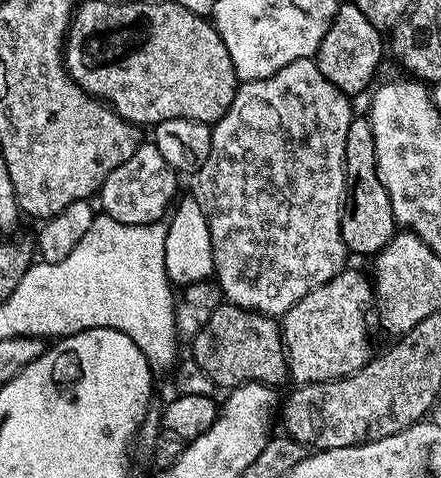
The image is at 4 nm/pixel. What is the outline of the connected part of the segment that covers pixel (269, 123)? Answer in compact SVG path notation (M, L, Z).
M316 59L296 60L283 66L283 70L271 74L271 78L244 81L238 87L227 114L223 114L223 118L219 118L216 124L212 125L210 154L201 168L195 172L195 199L200 202L203 214L207 218L207 226L211 230L215 283L228 303L246 308L248 312L262 312L265 316L280 318L287 310L291 310L291 306L295 306L295 302L299 302L299 298L303 298L303 294L311 294L311 290L323 286L346 267L347 249L341 233L341 215L345 209L347 130L351 127L355 115L355 109L349 104L352 104L350 97L340 92L323 76Z

